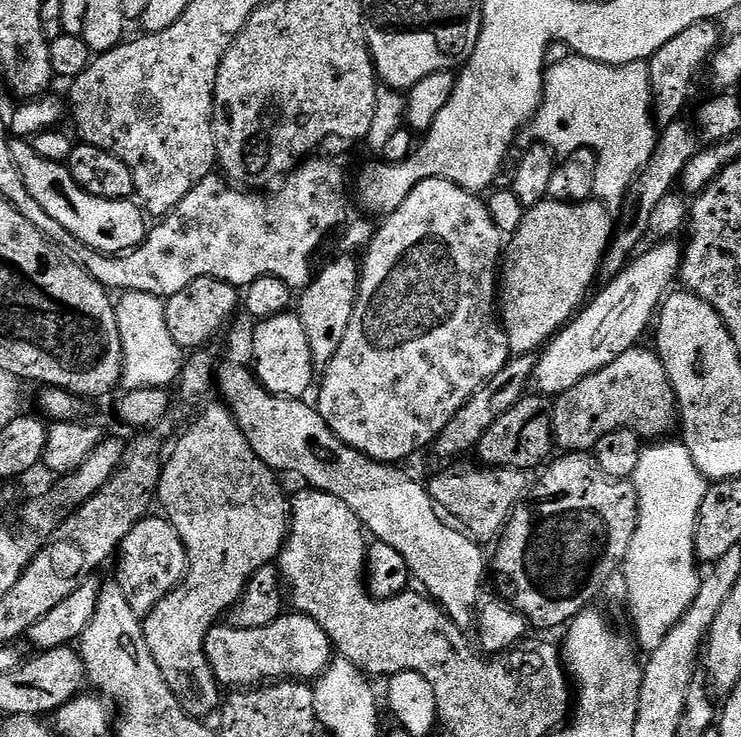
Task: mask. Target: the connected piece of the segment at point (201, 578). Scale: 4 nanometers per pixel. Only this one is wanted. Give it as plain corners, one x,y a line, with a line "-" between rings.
223,402
212,404
200,416
200,421
181,438
176,444
176,449
171,449
170,455
167,457
164,474
160,479
160,490
158,493
158,504
165,508
166,519
172,523
174,530
178,530
178,534
182,538
182,542
188,551
188,572
184,575
184,580
170,594
166,594
166,598
162,598
162,602
158,602
158,606
154,608
149,616
143,617
142,623
144,633
146,634
146,646
150,646
150,654
154,654
154,662
158,662
158,670
162,670
162,678
166,678
166,682
170,686
170,690
174,690
174,694
178,698
181,706
190,713
191,716
197,718
208,718
212,711
215,713
222,704
221,685
216,682
216,675
212,673
210,662
204,653
206,646
206,638
208,631
215,628
221,623
222,617
232,611
232,607
240,601
241,594
244,593
244,587
248,585
248,580
262,566
273,563
279,557
281,548
288,538
288,529
290,527
290,500
284,497
284,492
280,489
277,473
266,466
266,462
262,462
262,458
258,458
258,454
253,450
250,442
243,429
240,428
238,422
232,417
232,411
228,409
228,405

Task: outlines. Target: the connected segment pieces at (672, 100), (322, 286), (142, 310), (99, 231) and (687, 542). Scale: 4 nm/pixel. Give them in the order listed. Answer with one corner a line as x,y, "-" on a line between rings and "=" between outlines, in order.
716,20
694,22
694,26
686,26
682,34
674,34
666,46
659,48
647,61
652,75
652,99
654,101
654,119
661,129
670,126
675,120
681,119
688,108
688,99
696,88
696,79
700,71
705,71
706,65
716,55
716,49
722,43
719,23
=
340,254
337,257
321,272
319,269
313,275
312,283
298,296
298,315
306,326
312,359
320,366
326,366
334,354
338,354
338,346
342,346
342,338
346,338
346,329
350,326
350,318
354,318
356,300
360,297
362,268
357,257
352,254
=
145,292
123,293
117,303
116,317
119,320
124,354
124,372
120,383
123,391
168,388
180,379
186,352
178,346
170,334
166,324
165,306
166,302
161,297
=
13,139
12,149
14,162
18,162
18,170
22,170
22,178
29,187
30,194
34,194
46,214
50,214
54,222
66,226
66,230
70,230
74,238
94,250
113,254
131,252
145,240
150,228
149,225
144,225
145,209
135,199
107,200
90,194
72,177
67,166
42,158
42,154
38,154
27,139
=
672,439
641,447
638,470
631,478
638,494
638,522
630,550
626,550
622,577
636,623
635,643
648,654
662,646
666,634
690,610
702,579
696,559
696,523
709,481
694,466
688,447

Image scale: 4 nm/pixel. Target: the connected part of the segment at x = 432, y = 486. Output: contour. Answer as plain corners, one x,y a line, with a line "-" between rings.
456,462
445,467
448,469
427,481
426,487
437,508
447,513
457,525
463,526
469,536
480,542
495,541
507,529
516,505
527,497
536,483
537,473
523,468
493,468
479,463
464,463
468,462

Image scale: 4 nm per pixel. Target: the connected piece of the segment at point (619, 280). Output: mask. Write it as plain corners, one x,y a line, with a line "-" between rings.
675,239
665,240
653,243
649,252
641,251
552,338
536,363
534,384
540,387
537,389
543,395
549,398
561,396
566,390
578,386
582,378
602,370
602,366
610,366
614,358
626,354
626,350
637,347
643,341
640,339
644,331
653,327
662,301
680,275
682,248
676,244

